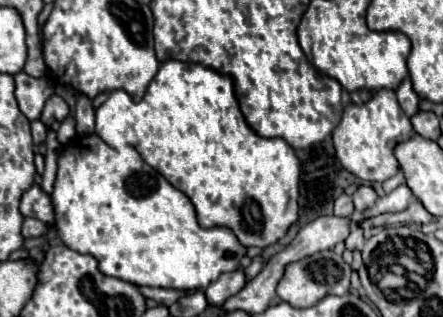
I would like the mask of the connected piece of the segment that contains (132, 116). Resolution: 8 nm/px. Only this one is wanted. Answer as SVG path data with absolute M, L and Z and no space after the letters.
M180 60L162 62L140 102L134 102L124 90L110 92L108 100L96 110L96 134L108 146L134 146L146 164L190 198L202 228L226 226L248 248L274 244L298 220L300 162L294 150L282 138L258 136L240 112L234 80L212 68Z

